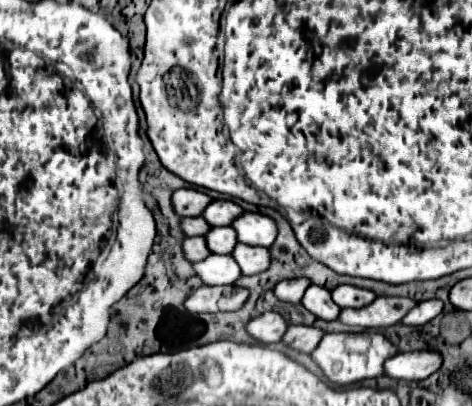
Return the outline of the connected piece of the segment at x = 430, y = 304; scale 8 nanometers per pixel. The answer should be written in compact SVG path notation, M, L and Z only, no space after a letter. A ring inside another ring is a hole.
M426 300L416 304L402 320L400 324L404 326L422 326L426 322L430 322L432 318L436 318L442 312L442 302L440 300Z

